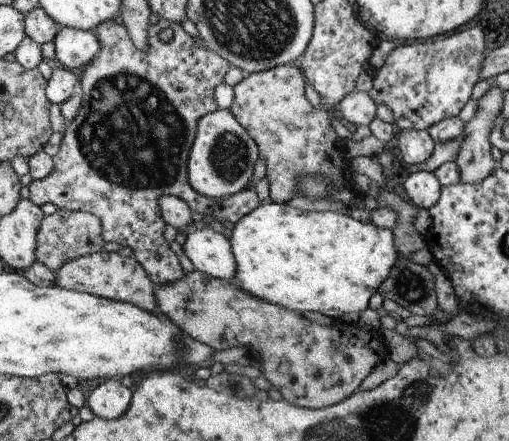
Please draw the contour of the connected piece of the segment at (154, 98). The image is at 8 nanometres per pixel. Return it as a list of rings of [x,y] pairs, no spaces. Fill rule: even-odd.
[[[159,19],[156,24],[150,24],[147,50],[137,48],[128,29],[119,20],[106,20],[98,24],[95,31],[101,50],[82,71],[82,103],[79,112],[66,128],[62,144],[53,157],[53,172],[47,178],[32,180],[28,185],[30,199],[39,206],[51,202],[58,209],[83,211],[100,217],[105,242],[117,242],[132,248],[135,258],[148,275],[158,285],[162,285],[180,279],[185,270],[178,255],[169,249],[163,237],[166,222],[160,214],[161,195],[181,197],[198,218],[230,220],[234,224],[261,203],[253,188],[235,193],[227,199],[212,200],[198,193],[188,180],[188,158],[197,127],[201,118],[218,109],[215,89],[224,82],[223,76],[231,64],[217,53],[199,46],[178,22]],[[164,28],[173,30],[173,40],[168,44],[159,40],[159,32]]]

